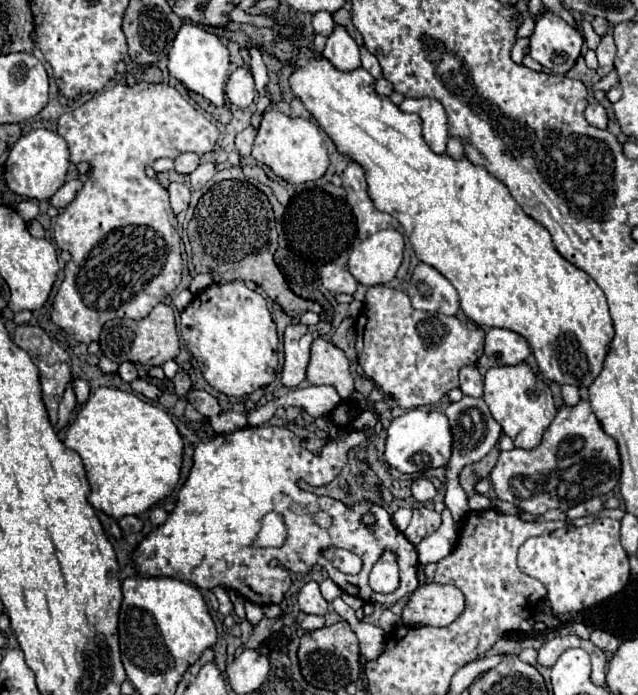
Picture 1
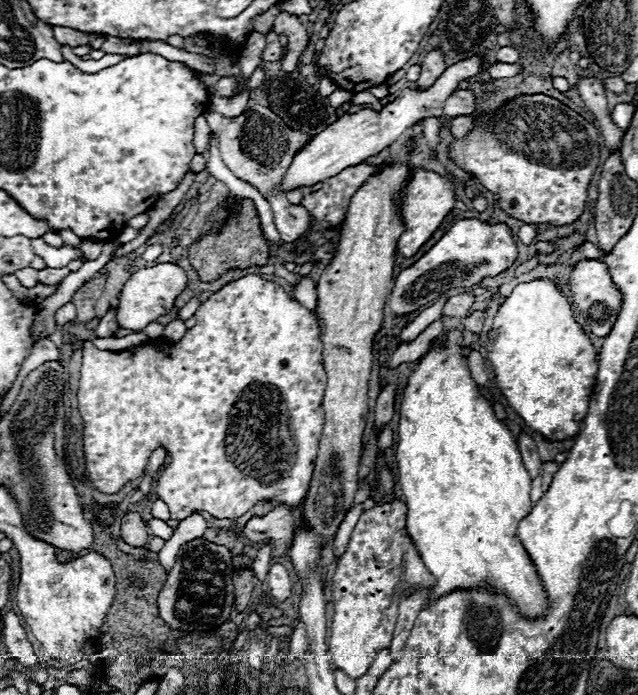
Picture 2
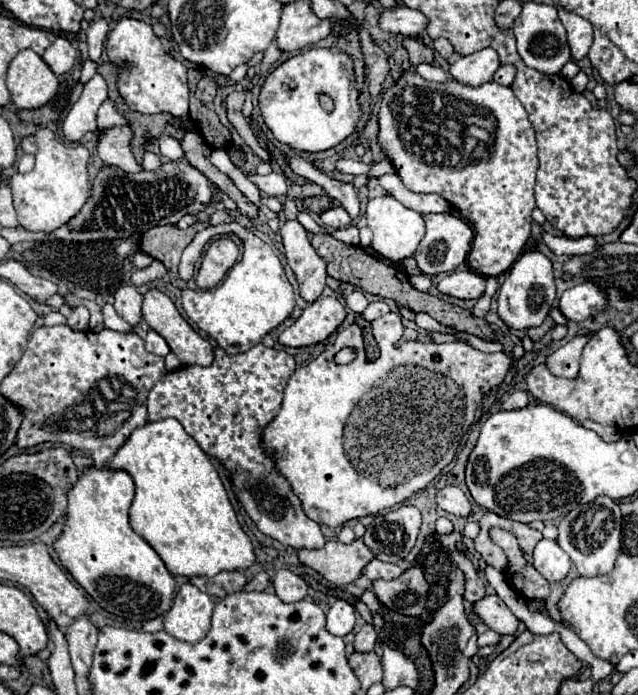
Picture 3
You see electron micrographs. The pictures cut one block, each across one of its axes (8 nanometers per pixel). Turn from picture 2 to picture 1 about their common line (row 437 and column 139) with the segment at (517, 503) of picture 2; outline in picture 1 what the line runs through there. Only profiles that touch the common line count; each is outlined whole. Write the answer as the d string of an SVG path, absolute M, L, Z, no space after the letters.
M99 387L78 410L74 422L66 428L64 444L76 450L84 462L86 478L90 482L88 502L112 518L122 518L128 514L142 514L154 502L168 496L180 478L184 442L172 422L172 418L158 406L138 398L132 392L124 392L113 387Z

